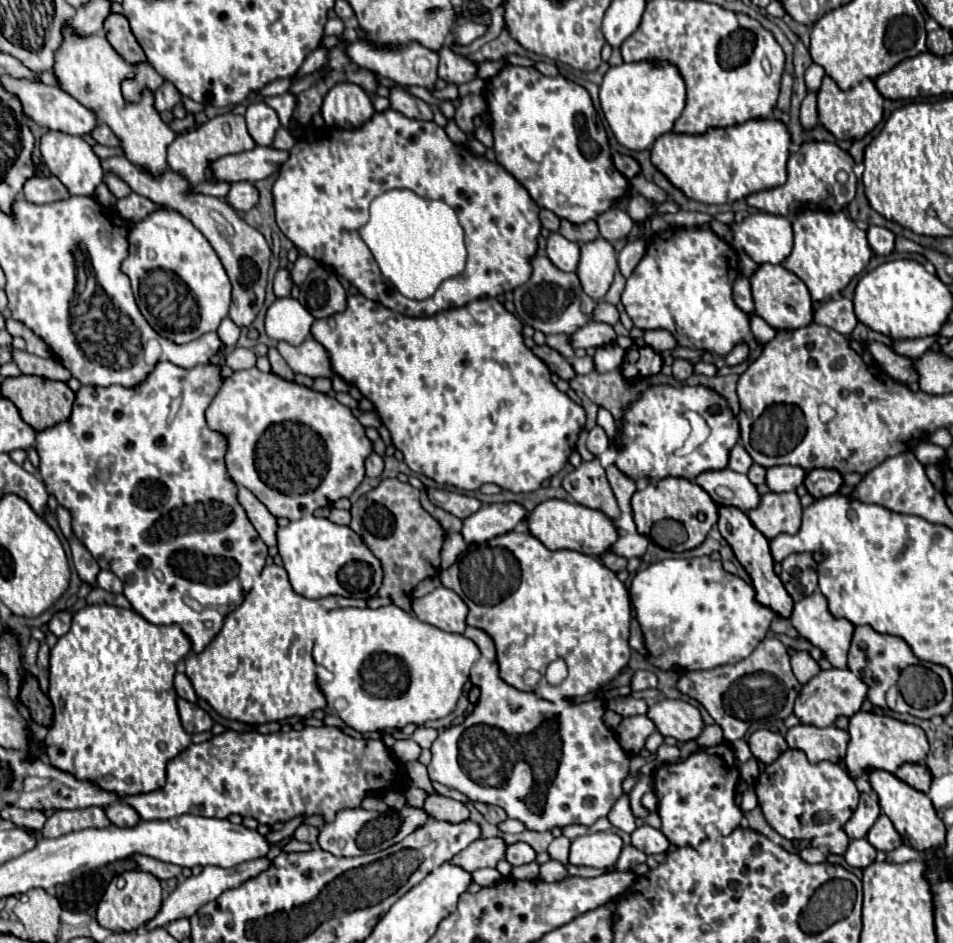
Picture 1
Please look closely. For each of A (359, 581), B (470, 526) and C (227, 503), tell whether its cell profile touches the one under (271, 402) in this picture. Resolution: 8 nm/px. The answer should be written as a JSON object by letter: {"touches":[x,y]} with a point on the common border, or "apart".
{"A":{"touches":[301,517]},"B":"apart","C":{"touches":[221,435]}}

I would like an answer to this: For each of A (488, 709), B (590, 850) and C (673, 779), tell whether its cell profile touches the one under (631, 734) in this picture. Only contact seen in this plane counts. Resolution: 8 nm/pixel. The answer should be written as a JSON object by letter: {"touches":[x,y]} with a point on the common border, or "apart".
{"A":{"touches":[620,745]},"B":"apart","C":"apart"}

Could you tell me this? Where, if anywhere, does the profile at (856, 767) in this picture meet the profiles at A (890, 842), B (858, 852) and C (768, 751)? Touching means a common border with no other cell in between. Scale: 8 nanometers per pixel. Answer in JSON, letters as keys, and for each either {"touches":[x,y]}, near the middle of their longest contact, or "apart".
{"A":"apart","B":"apart","C":"apart"}

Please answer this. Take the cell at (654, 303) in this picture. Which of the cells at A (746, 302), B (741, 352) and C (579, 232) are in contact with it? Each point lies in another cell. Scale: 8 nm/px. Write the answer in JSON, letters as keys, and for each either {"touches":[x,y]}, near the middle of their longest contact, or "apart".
{"A":{"touches":[733,300]},"B":{"touches":[735,345]},"C":"apart"}

